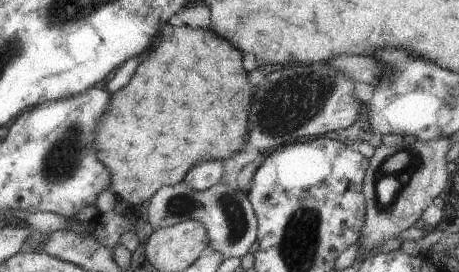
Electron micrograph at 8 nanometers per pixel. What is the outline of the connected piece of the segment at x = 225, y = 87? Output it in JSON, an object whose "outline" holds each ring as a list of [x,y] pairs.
{"outline":[[[174,26],[170,37],[166,37],[165,39],[159,34],[155,43],[158,39],[160,39],[158,51],[154,51],[154,49],[150,53],[147,51],[145,53],[146,59],[140,63],[140,67],[137,67],[134,77],[130,79],[130,83],[126,87],[122,87],[120,91],[116,91],[116,93],[110,95],[110,105],[98,117],[96,131],[94,131],[96,139],[94,139],[93,147],[96,147],[96,151],[98,151],[96,157],[108,167],[110,177],[112,177],[108,190],[112,191],[118,200],[128,202],[133,206],[146,203],[162,187],[178,185],[186,177],[188,171],[194,165],[200,163],[200,159],[202,161],[206,161],[206,159],[223,160],[228,159],[232,153],[238,153],[244,147],[244,143],[246,143],[246,137],[244,135],[248,135],[246,133],[246,125],[248,125],[248,107],[250,107],[250,101],[252,99],[250,99],[248,79],[246,79],[246,71],[242,67],[242,55],[240,55],[240,51],[234,49],[234,47],[230,47],[222,37],[214,35],[212,31],[190,26]]]}

